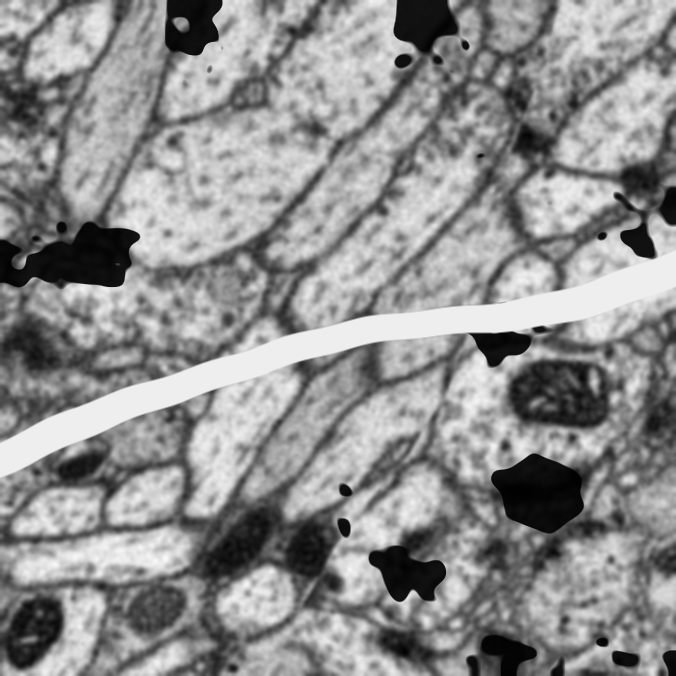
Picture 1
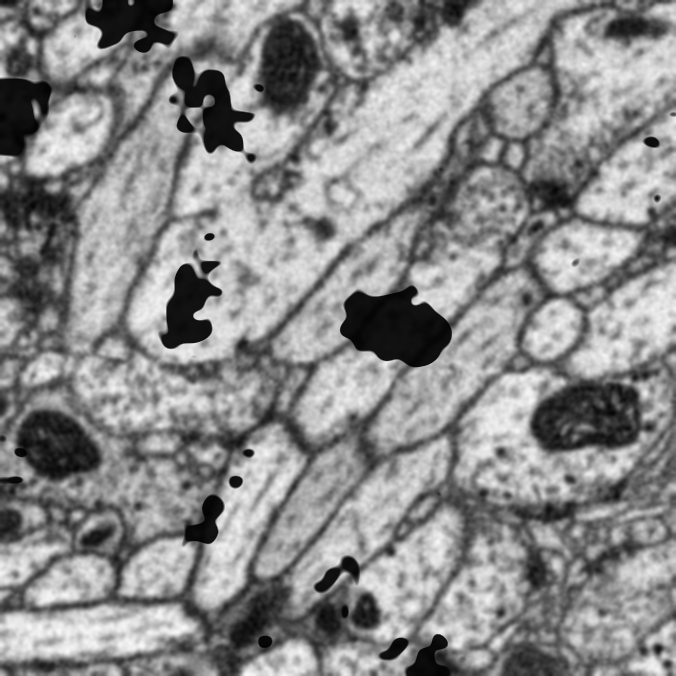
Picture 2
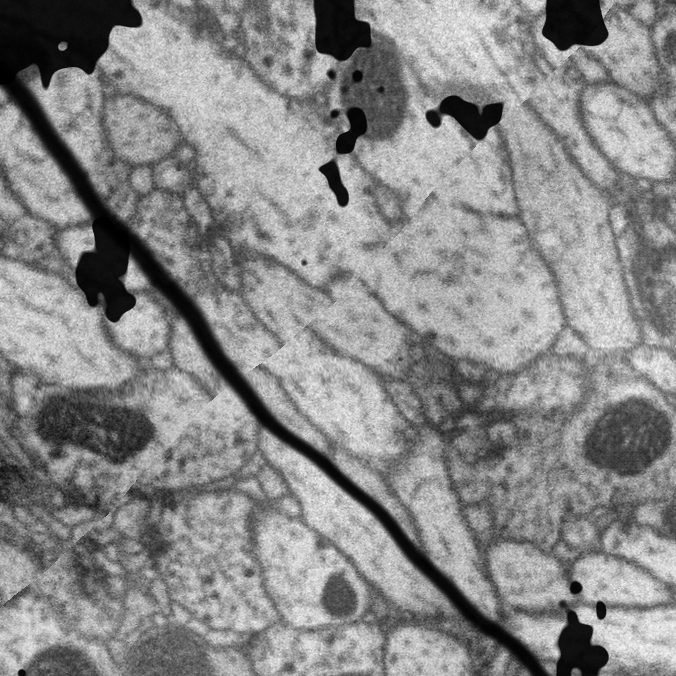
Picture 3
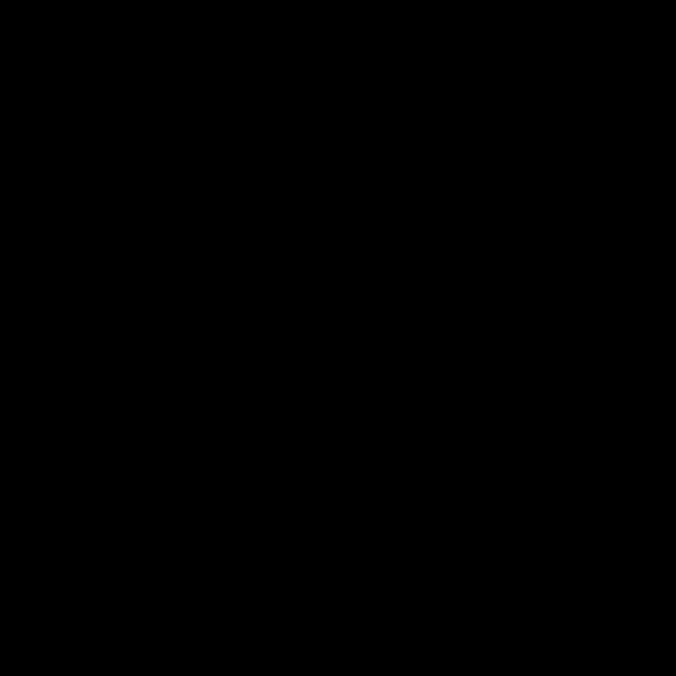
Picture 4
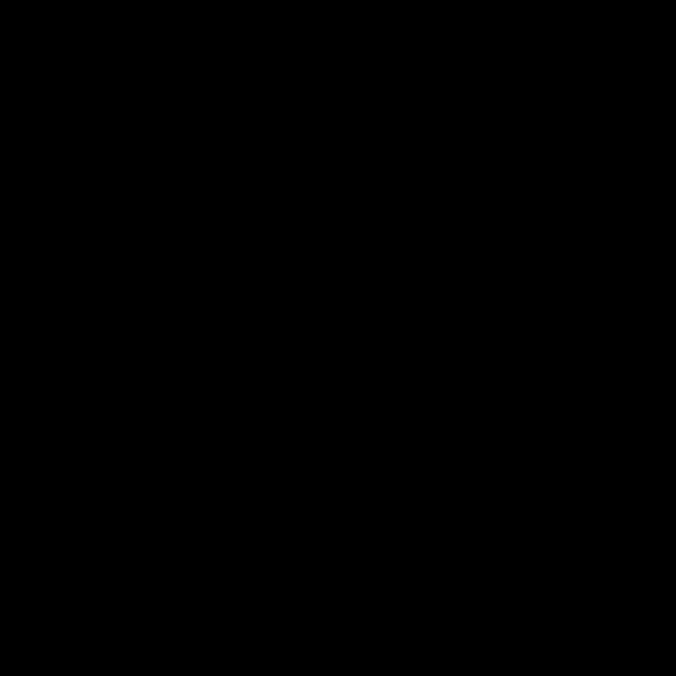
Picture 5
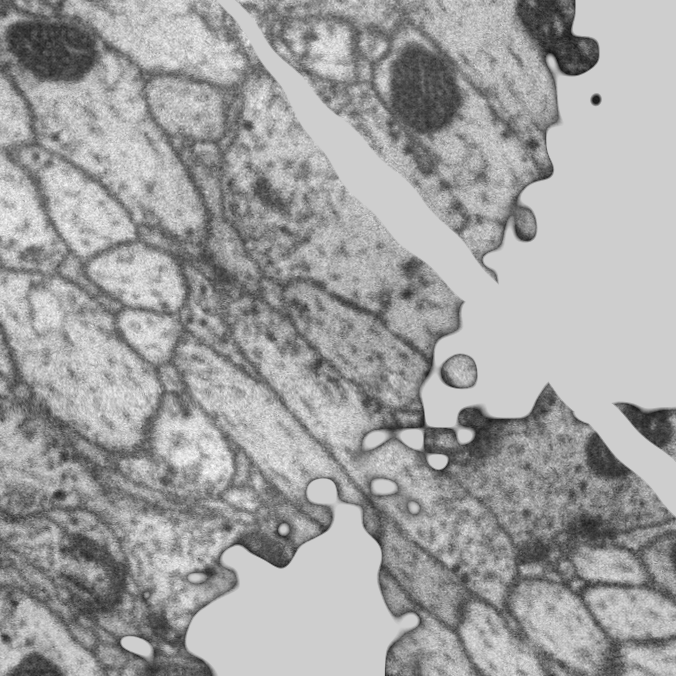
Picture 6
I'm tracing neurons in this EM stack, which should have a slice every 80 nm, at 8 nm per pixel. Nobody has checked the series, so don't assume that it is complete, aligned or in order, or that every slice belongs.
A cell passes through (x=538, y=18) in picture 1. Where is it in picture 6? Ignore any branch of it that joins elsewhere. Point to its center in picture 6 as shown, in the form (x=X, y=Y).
(x=185, y=109)

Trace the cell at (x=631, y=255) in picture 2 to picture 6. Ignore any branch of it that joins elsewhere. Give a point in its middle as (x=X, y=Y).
(x=140, y=277)

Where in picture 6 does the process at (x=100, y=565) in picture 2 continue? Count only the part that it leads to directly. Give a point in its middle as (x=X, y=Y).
(x=624, y=613)

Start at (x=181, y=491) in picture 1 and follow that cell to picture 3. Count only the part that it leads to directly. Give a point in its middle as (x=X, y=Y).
(x=523, y=574)

